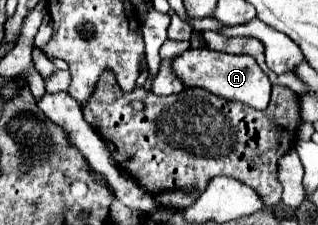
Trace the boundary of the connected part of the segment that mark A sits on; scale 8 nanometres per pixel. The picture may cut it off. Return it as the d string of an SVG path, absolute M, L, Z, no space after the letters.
M208 47L204 49L188 49L180 55L176 55L170 61L170 67L174 69L174 75L184 83L184 87L200 87L214 95L220 95L230 101L242 101L244 105L250 105L252 109L266 109L270 101L270 89L272 83L268 75L258 67L254 57L250 55L228 55L218 53Z

